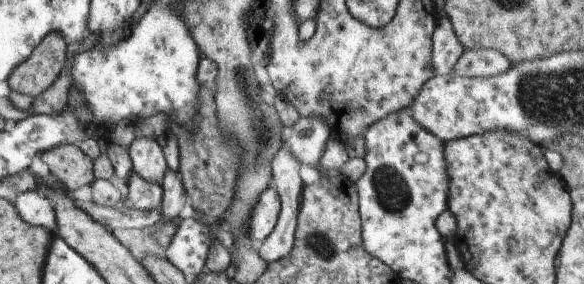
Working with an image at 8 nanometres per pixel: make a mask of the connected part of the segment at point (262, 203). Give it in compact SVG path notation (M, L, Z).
M269 186L255 201L255 207L249 215L249 239L258 245L273 231L280 211L280 200L274 189Z

